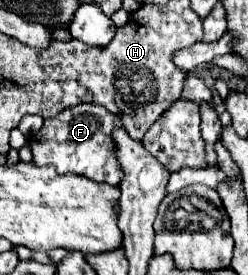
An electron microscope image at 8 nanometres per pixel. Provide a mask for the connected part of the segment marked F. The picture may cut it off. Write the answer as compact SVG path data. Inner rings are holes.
M79 103L75 107L65 107L57 117L45 119L43 127L29 137L33 163L53 165L59 173L77 173L93 181L119 185L123 169L117 163L117 143L113 139L113 131L121 127L121 117L101 105Z

